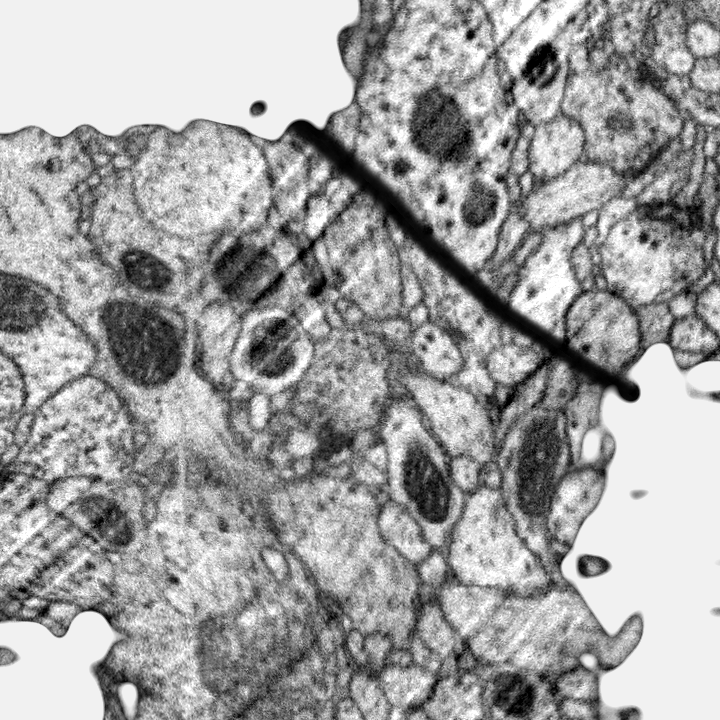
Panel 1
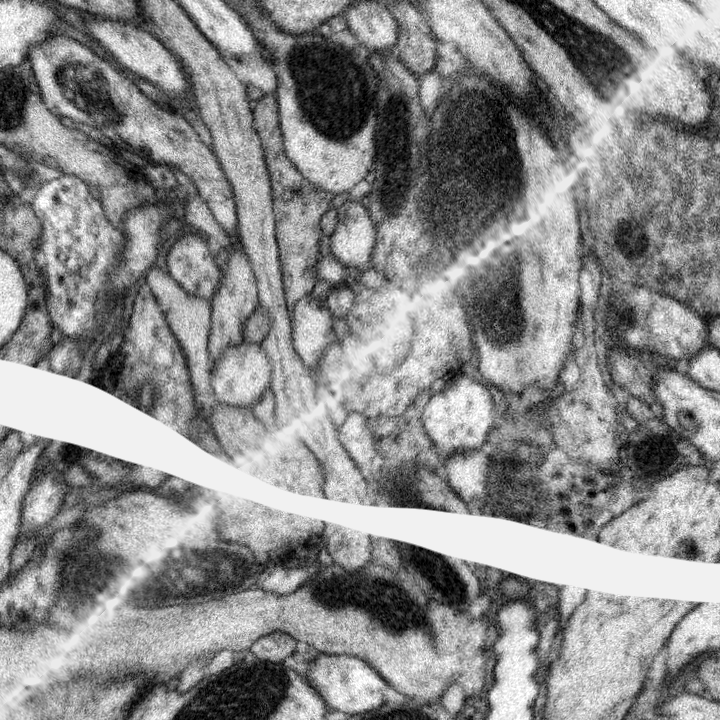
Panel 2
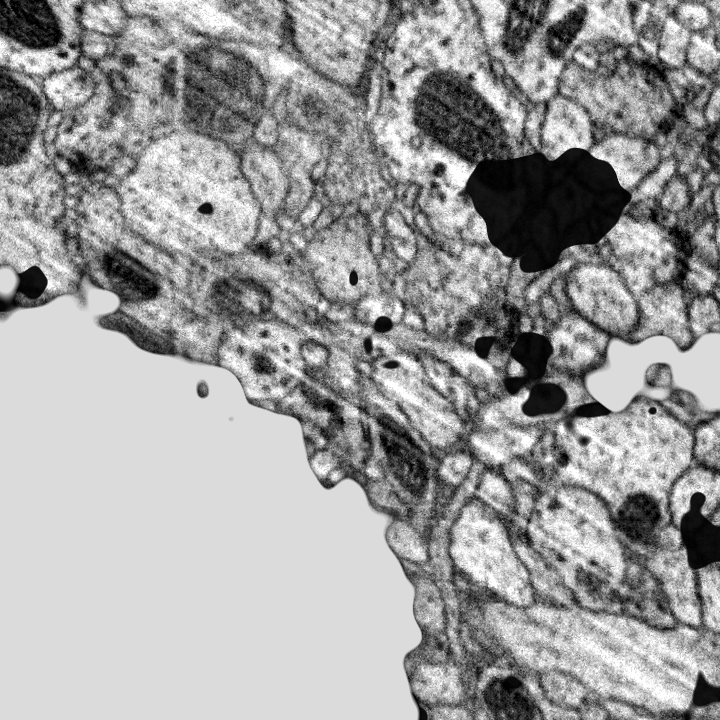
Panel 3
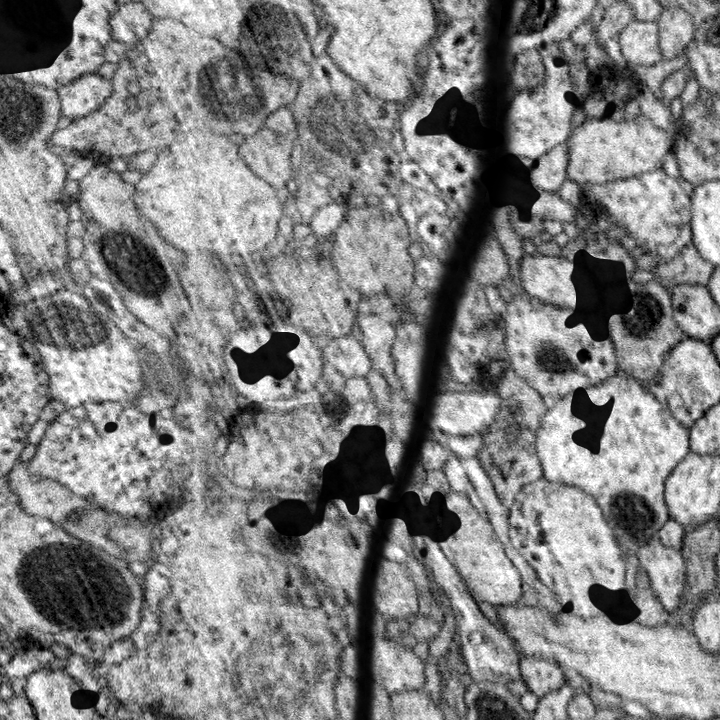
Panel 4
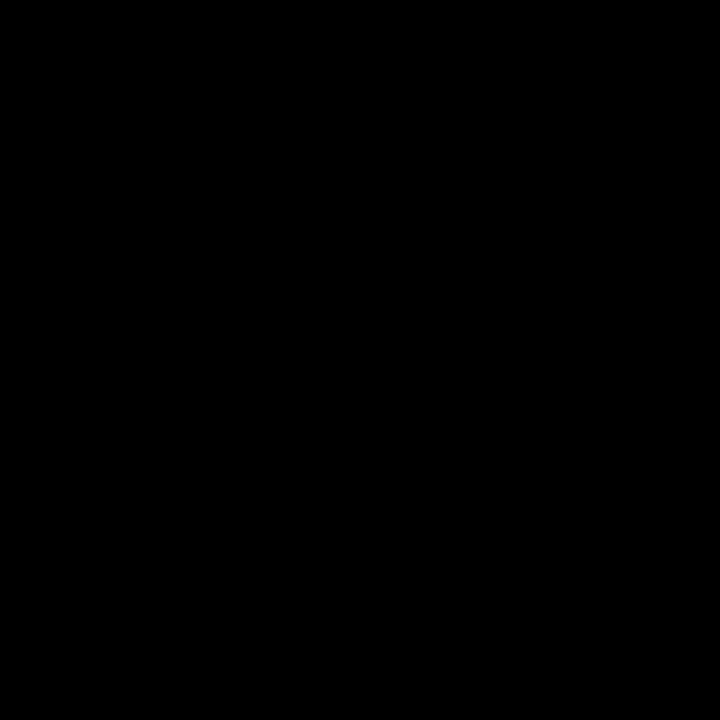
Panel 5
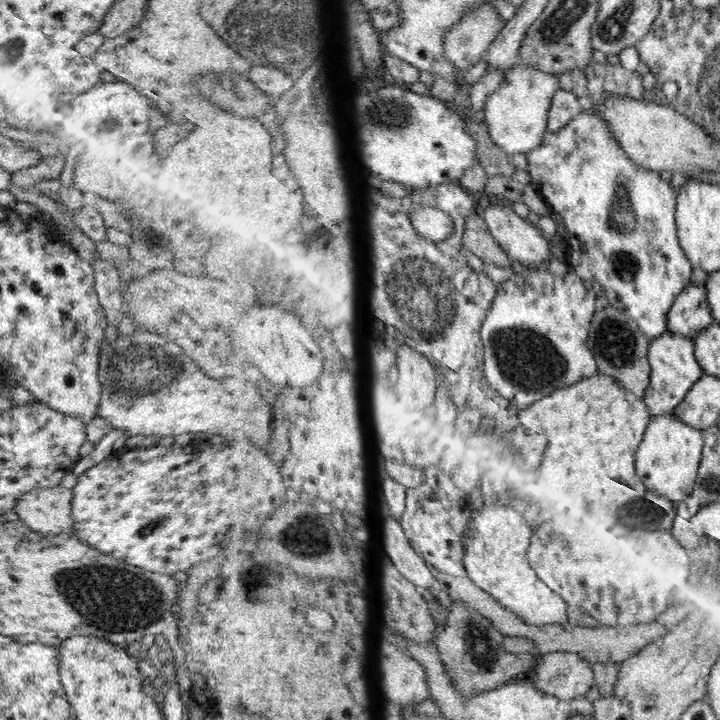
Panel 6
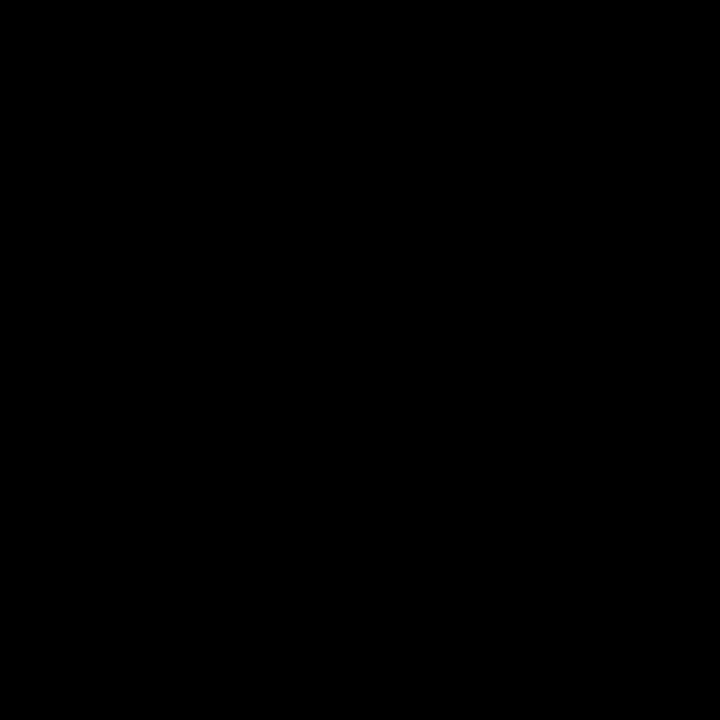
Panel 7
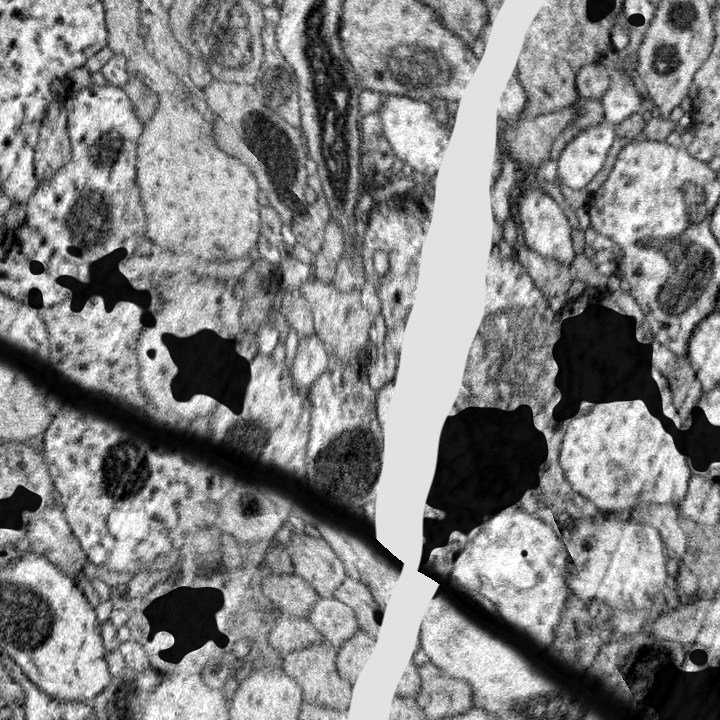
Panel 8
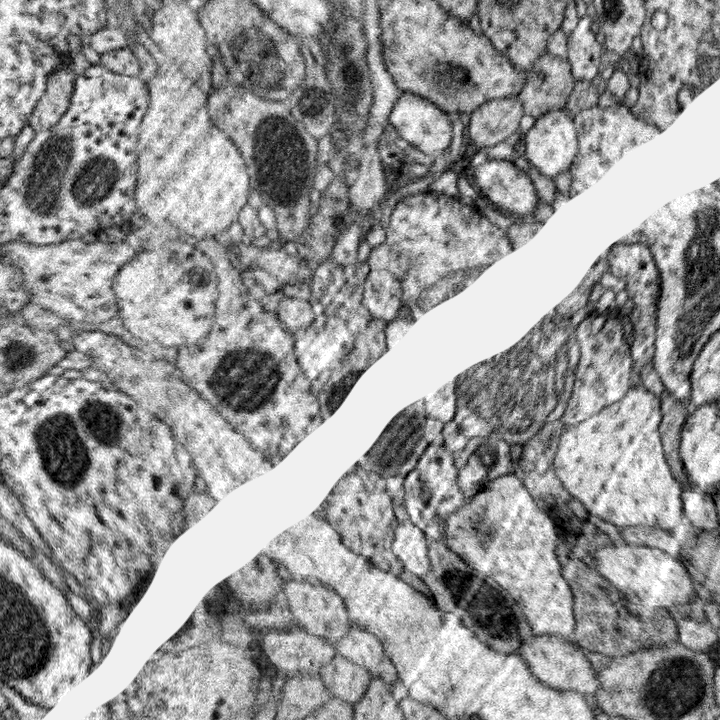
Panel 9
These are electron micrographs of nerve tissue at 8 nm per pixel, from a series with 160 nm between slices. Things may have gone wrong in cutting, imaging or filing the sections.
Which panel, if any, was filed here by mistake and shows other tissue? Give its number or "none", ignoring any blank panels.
2

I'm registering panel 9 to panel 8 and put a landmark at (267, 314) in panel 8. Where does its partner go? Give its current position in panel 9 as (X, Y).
(241, 285)

